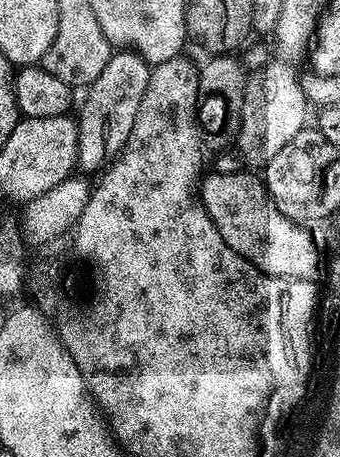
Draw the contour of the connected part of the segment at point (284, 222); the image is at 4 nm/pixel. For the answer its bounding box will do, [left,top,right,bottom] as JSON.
[198,171,322,281]

